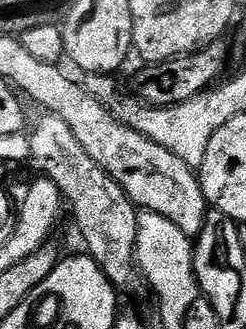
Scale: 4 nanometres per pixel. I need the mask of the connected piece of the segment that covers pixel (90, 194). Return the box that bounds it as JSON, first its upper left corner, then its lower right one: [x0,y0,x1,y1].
[28,114,147,296]

